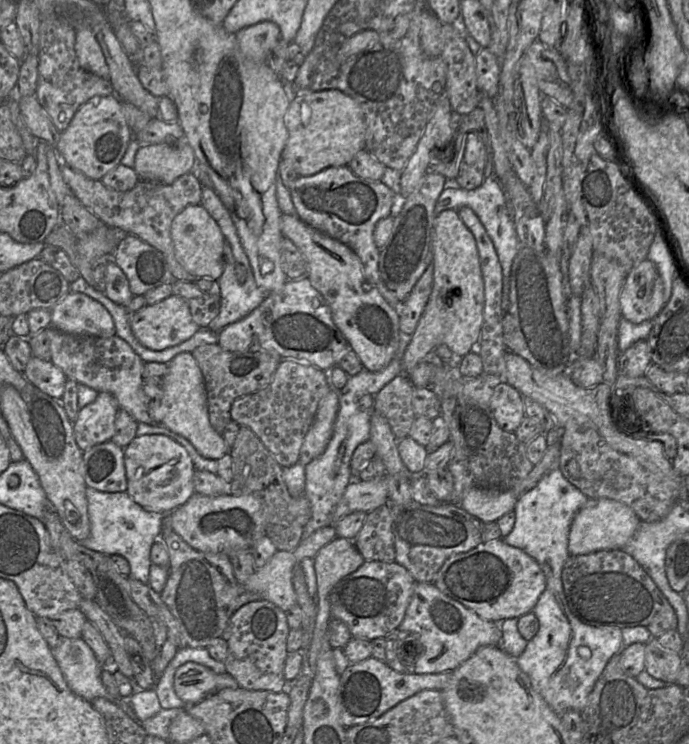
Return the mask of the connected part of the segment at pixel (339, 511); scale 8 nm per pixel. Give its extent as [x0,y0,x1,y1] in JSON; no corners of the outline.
[332,477,388,525]

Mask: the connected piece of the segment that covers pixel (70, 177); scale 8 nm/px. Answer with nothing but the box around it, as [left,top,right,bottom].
[60,162,202,281]

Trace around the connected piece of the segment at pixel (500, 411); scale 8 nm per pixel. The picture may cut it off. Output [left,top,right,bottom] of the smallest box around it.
[489,382,525,432]

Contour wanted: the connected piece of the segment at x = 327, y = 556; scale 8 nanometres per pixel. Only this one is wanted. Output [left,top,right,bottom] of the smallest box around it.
[305,537,365,680]

